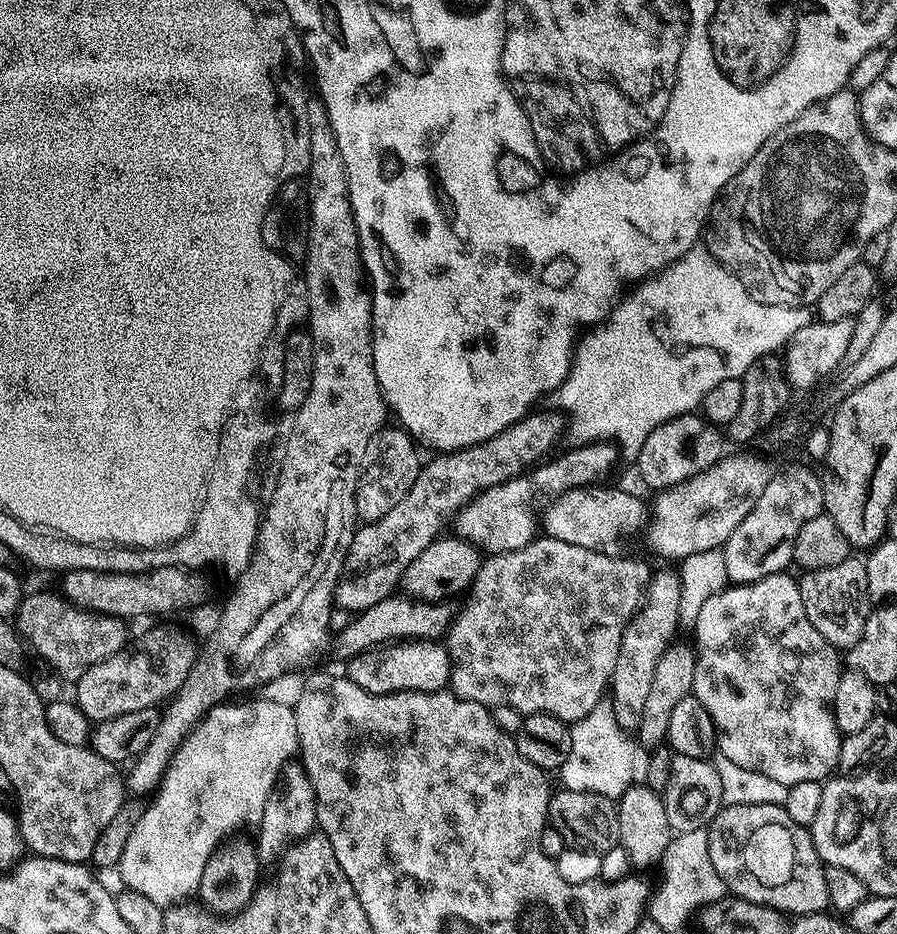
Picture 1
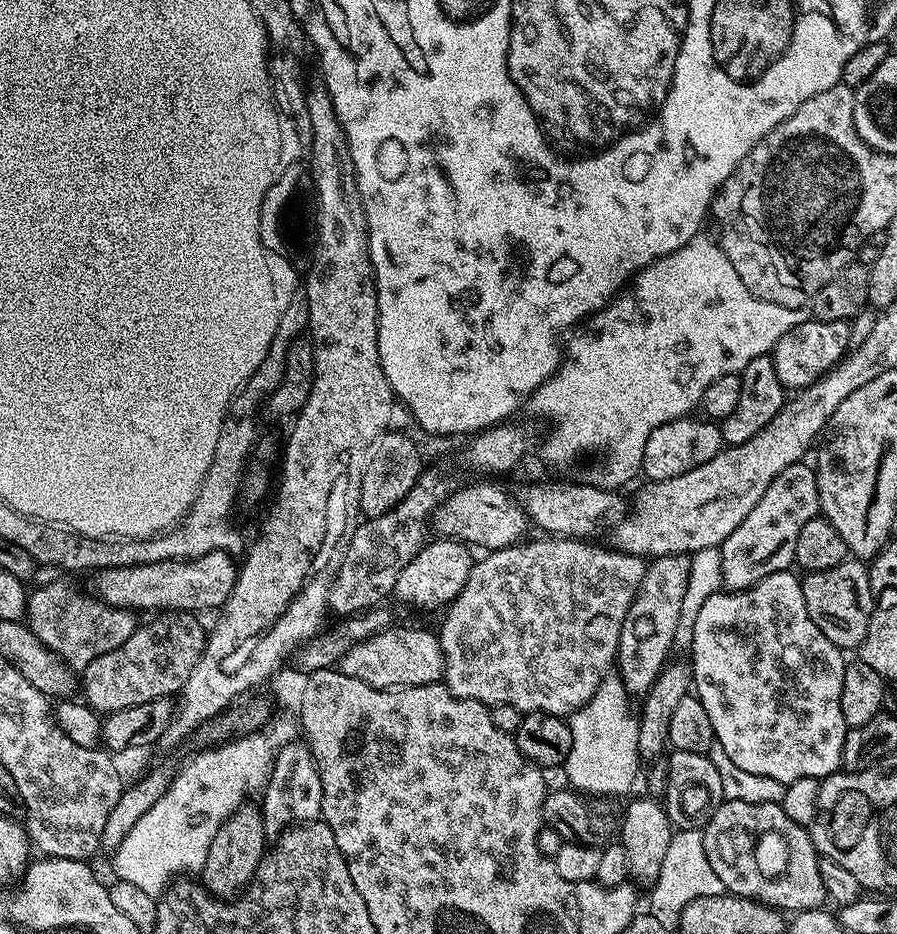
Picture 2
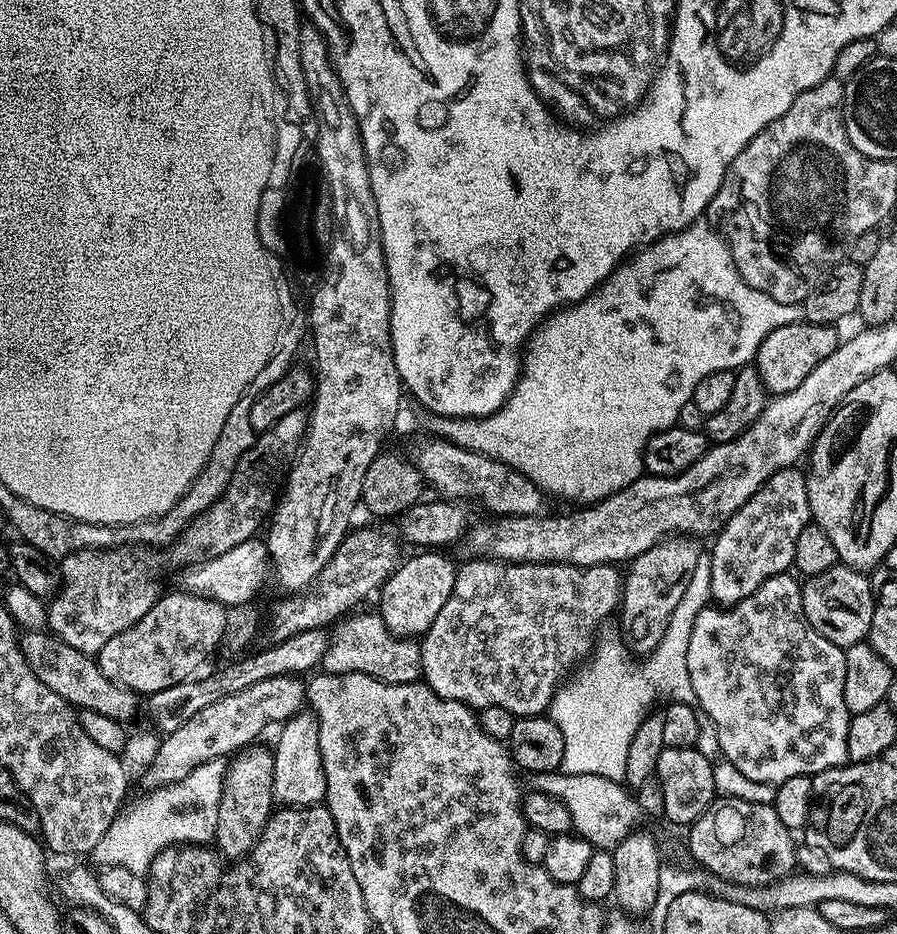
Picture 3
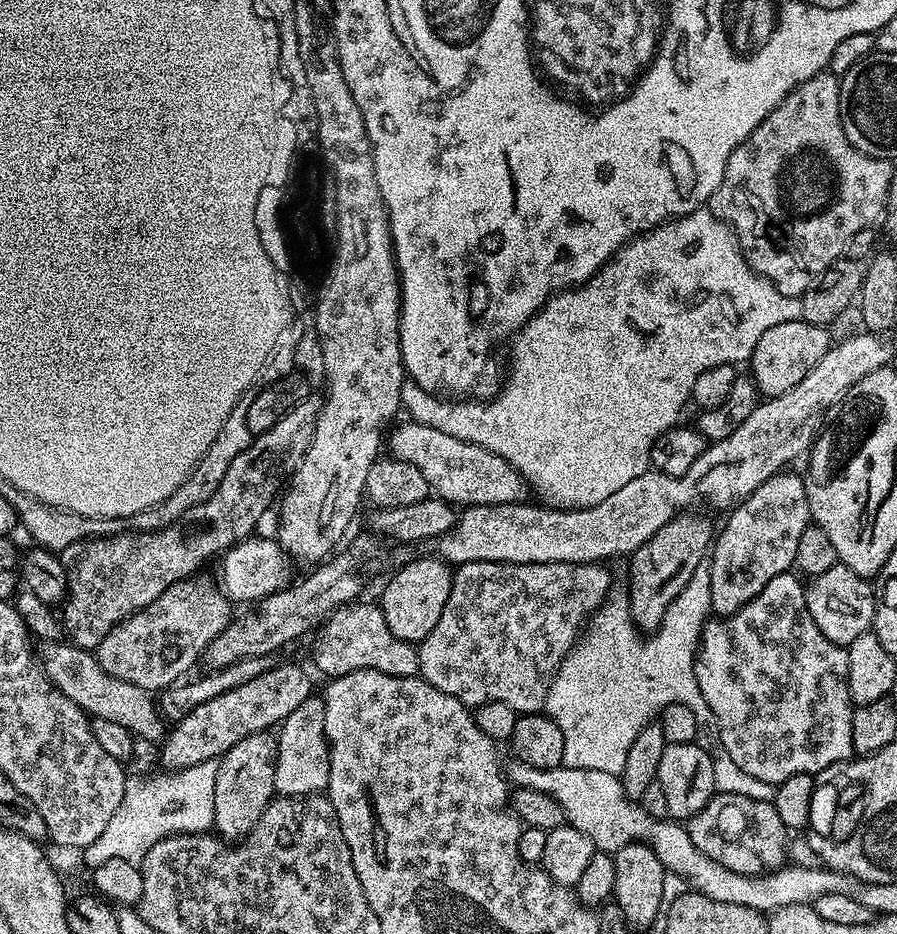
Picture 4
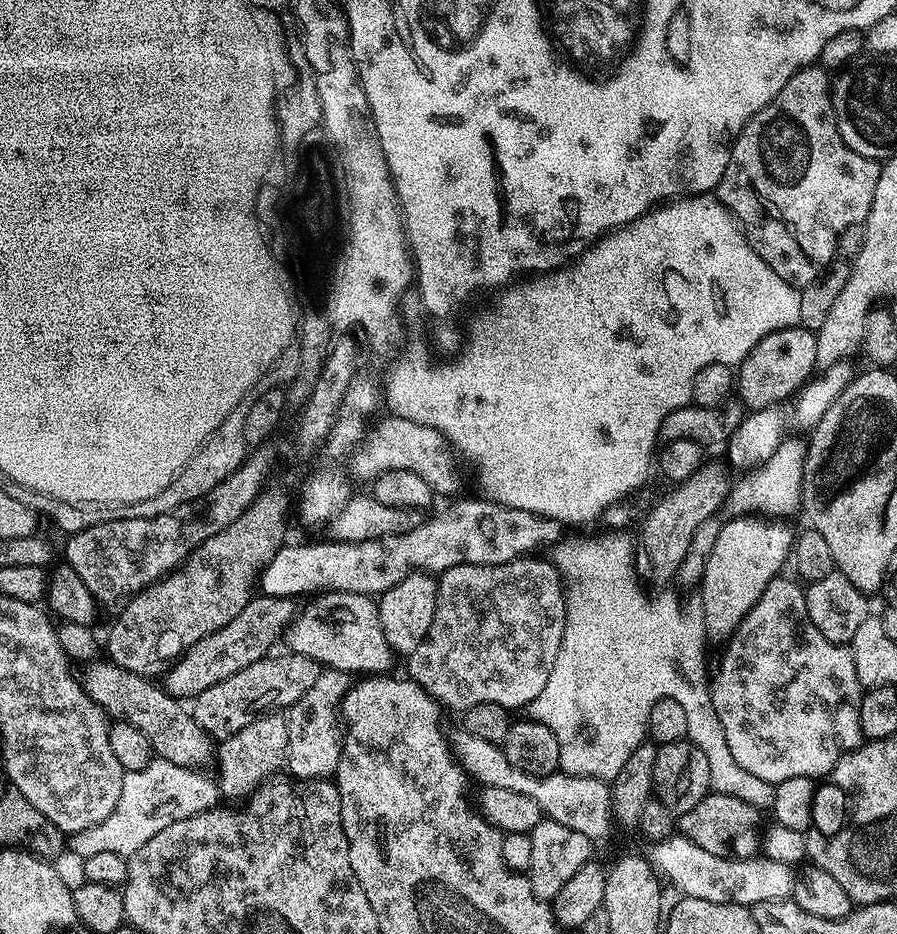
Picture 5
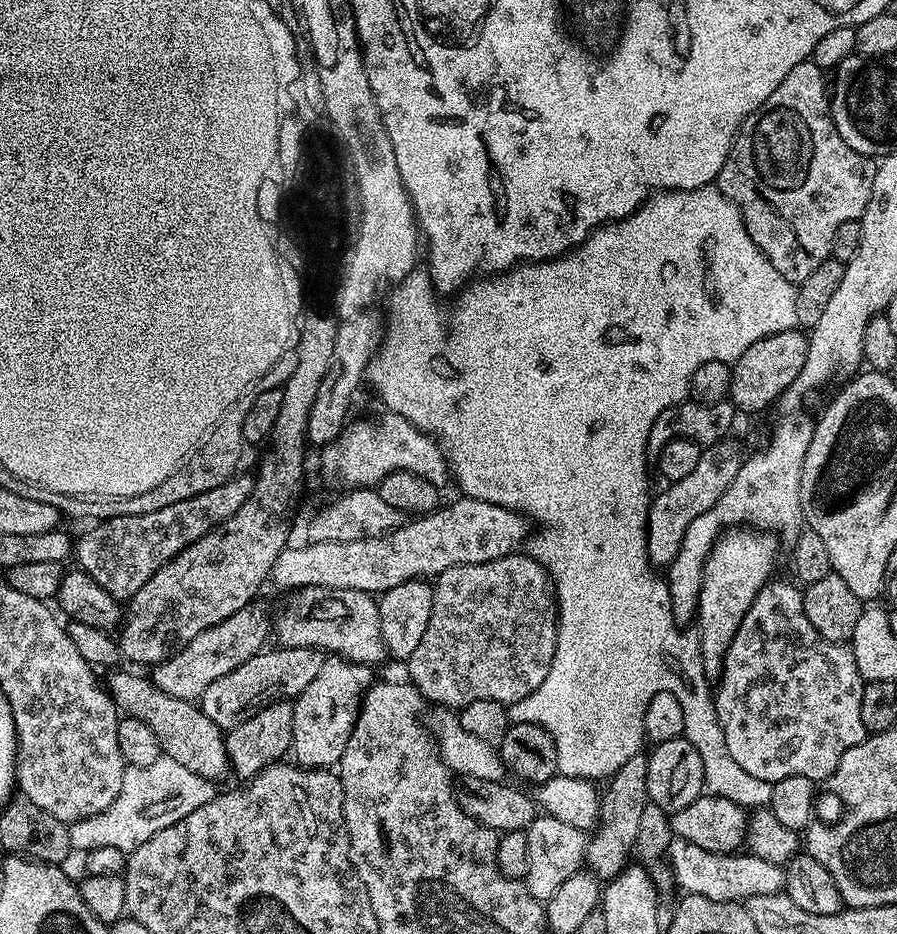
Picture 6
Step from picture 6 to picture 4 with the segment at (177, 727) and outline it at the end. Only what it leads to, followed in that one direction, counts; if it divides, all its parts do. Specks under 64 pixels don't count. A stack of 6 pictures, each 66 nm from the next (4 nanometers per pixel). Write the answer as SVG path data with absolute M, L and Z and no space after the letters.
M63 639L45 640L39 645L38 659L52 684L62 690L72 702L79 704L89 717L106 722L118 722L118 726L126 726L126 730L130 730L132 735L141 741L160 742L165 739L166 721L160 715L153 693L134 686L134 682L122 682L122 678L106 674L106 670L102 670L91 651Z

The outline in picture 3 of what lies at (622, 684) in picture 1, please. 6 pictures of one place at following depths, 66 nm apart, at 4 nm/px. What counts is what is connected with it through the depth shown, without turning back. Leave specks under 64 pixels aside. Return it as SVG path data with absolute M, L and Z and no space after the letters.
M669 538L661 540L650 550L638 554L626 568L626 575L622 580L622 599L618 609L620 624L624 627L622 640L625 645L637 657L648 658L656 651L666 634L666 628L670 626L674 610L678 610L678 602L686 594L688 588L693 587L696 576L696 567L700 564L700 544L696 538Z

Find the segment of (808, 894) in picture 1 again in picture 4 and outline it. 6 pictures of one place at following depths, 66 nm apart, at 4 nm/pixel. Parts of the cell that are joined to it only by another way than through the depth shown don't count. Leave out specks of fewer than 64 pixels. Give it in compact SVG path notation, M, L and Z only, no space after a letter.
M717 792L710 802L706 802L706 806L702 806L702 810L698 810L698 814L686 821L686 827L690 842L694 842L694 846L698 846L706 858L712 858L718 862L718 866L724 866L734 874L762 876L785 867L790 836L771 800Z

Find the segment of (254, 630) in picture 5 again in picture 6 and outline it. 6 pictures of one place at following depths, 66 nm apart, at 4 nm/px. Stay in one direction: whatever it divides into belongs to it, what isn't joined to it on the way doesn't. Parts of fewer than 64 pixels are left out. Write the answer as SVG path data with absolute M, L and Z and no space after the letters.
M261 602L247 604L238 614L226 618L222 623L206 629L198 638L176 649L167 660L151 669L150 679L158 690L170 694L170 698L179 700L199 701L200 695L213 682L218 682L222 674L236 670L242 662L254 658L259 652L265 651L269 643L268 632L273 631L274 624L268 620L268 608Z

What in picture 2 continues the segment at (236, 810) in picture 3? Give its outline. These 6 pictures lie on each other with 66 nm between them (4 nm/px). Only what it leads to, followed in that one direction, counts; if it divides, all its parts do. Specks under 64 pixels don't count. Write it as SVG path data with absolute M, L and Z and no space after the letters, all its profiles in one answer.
M240 807L228 819L210 842L210 850L206 854L206 862L202 869L202 882L209 893L219 896L221 900L229 902L237 899L256 878L256 871L264 861L266 851L266 837L264 834L264 817L259 807Z

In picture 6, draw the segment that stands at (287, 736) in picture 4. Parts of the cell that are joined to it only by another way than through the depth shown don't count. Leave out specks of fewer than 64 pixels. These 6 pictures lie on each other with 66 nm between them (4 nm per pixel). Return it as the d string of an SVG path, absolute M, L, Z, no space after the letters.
M329 655L318 678L306 686L292 704L294 726L292 727L291 755L301 768L327 768L339 765L346 750L346 742L356 725L356 713L365 692L372 687L373 669L354 660L342 660Z

